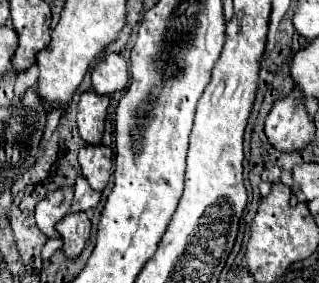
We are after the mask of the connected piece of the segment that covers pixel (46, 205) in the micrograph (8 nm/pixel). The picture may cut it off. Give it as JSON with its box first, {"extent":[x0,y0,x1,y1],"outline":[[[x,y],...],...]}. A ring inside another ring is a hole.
{"extent":[35,188,73,238],"outline":[[[59,188],[35,206],[37,226],[47,238],[59,238],[59,232],[55,230],[55,224],[65,214],[69,214],[71,200],[73,200],[73,188]]]}

